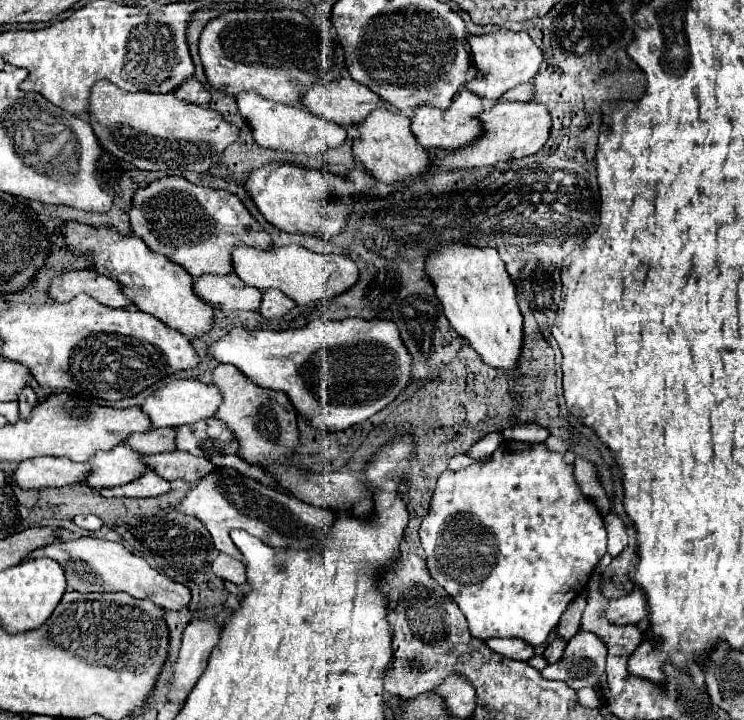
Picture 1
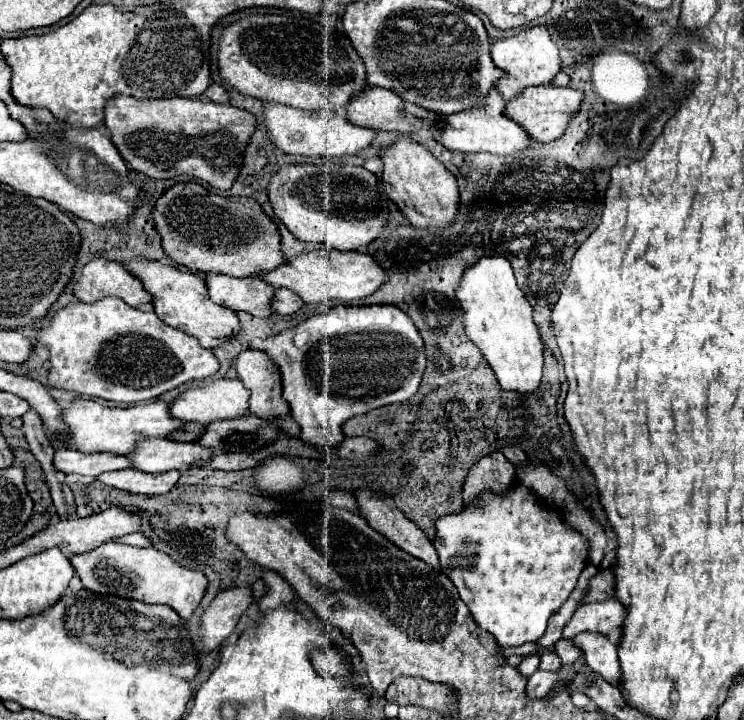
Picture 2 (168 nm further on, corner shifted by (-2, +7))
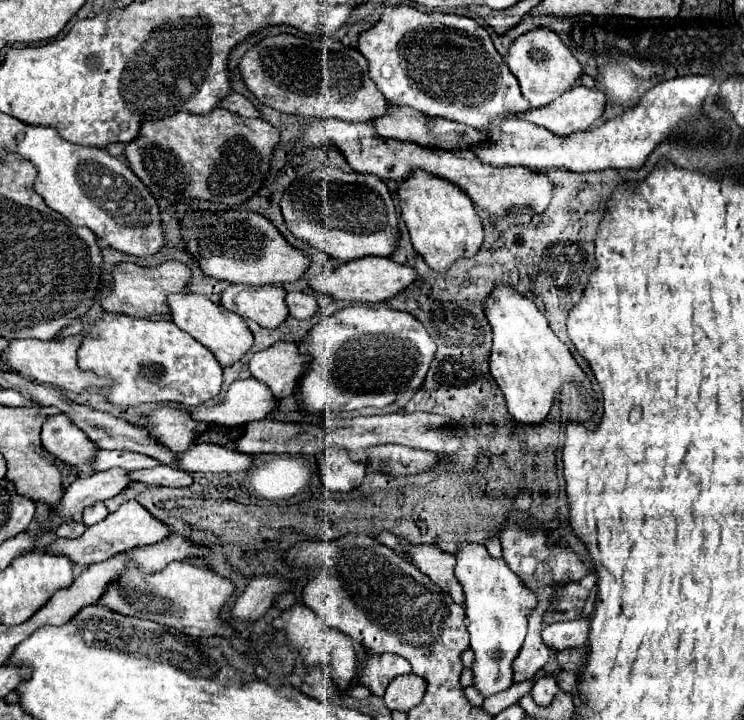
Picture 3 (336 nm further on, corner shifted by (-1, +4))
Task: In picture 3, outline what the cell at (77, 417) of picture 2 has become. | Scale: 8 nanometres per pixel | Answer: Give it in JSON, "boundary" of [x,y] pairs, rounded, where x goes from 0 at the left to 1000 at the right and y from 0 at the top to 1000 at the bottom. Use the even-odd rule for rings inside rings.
{"boundary":[[[219,564],[208,567],[195,578],[195,594],[206,611],[230,628],[246,628],[259,611],[278,597],[278,589],[257,583],[251,569]]]}

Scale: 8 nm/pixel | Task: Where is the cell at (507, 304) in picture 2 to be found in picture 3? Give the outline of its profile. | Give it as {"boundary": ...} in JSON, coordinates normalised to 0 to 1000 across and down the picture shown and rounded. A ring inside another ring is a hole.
{"boundary":[[[681,389],[665,392],[649,422],[649,436],[663,461],[663,486],[657,497],[660,522],[679,550],[684,575],[695,586],[722,589],[733,583],[743,556],[751,550],[751,542],[762,528],[778,531],[794,542],[794,533],[786,528],[765,481],[743,464],[735,442],[722,431],[716,417],[700,411]]]}

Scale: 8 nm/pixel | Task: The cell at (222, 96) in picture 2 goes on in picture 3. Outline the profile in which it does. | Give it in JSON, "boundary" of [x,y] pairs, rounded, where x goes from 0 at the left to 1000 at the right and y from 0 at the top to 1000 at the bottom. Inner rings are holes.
{"boundary":[[[310,128],[308,133],[302,133],[292,147],[302,150],[308,156],[319,156],[319,158],[332,161],[332,164],[345,164],[348,161],[348,156],[343,153],[343,147],[329,133],[324,133],[319,128]]]}

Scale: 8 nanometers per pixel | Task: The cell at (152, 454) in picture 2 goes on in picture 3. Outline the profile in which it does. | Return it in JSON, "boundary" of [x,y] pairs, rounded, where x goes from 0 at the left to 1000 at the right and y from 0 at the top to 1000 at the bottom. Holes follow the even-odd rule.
{"boundary":[[[259,617],[238,633],[238,650],[257,658],[278,656],[321,656],[337,647],[337,633],[324,631],[305,619]]]}

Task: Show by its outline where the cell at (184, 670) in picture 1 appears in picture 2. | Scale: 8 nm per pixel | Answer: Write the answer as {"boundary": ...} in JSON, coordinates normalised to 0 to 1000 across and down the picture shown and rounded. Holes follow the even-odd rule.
{"boundary":[[[336,813],[296,821],[282,838],[282,843],[274,849],[274,854],[269,857],[274,904],[290,901],[315,876],[323,857],[333,849],[339,838],[341,832]]]}

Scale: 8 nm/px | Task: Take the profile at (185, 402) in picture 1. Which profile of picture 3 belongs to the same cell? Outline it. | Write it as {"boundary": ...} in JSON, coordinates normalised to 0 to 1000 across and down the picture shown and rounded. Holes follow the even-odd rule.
{"boundary":[[[316,528],[300,556],[286,564],[273,564],[257,569],[257,581],[292,592],[327,592],[332,586],[359,581],[372,567],[364,556],[356,533],[348,528]]]}

